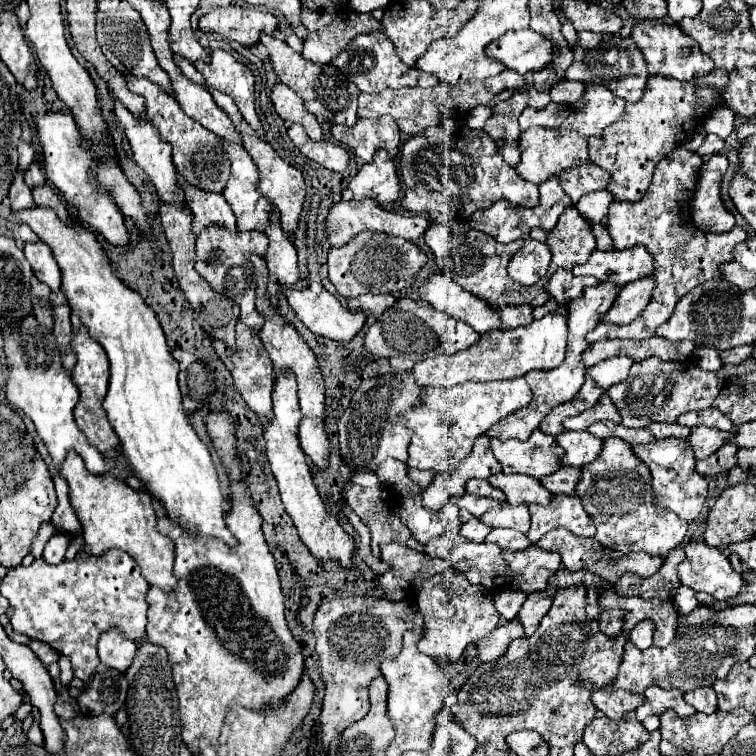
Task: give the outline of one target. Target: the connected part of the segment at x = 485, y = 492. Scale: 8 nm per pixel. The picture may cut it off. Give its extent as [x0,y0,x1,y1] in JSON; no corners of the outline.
[466,478,506,502]

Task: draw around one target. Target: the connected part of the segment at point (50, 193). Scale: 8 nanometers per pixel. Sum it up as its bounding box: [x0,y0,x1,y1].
[32,184,70,222]

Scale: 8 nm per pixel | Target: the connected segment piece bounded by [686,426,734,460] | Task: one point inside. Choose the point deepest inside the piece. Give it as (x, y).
(705, 441)

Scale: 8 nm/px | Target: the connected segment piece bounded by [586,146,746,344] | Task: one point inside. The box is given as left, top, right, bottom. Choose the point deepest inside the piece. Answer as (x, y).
(685, 255)

